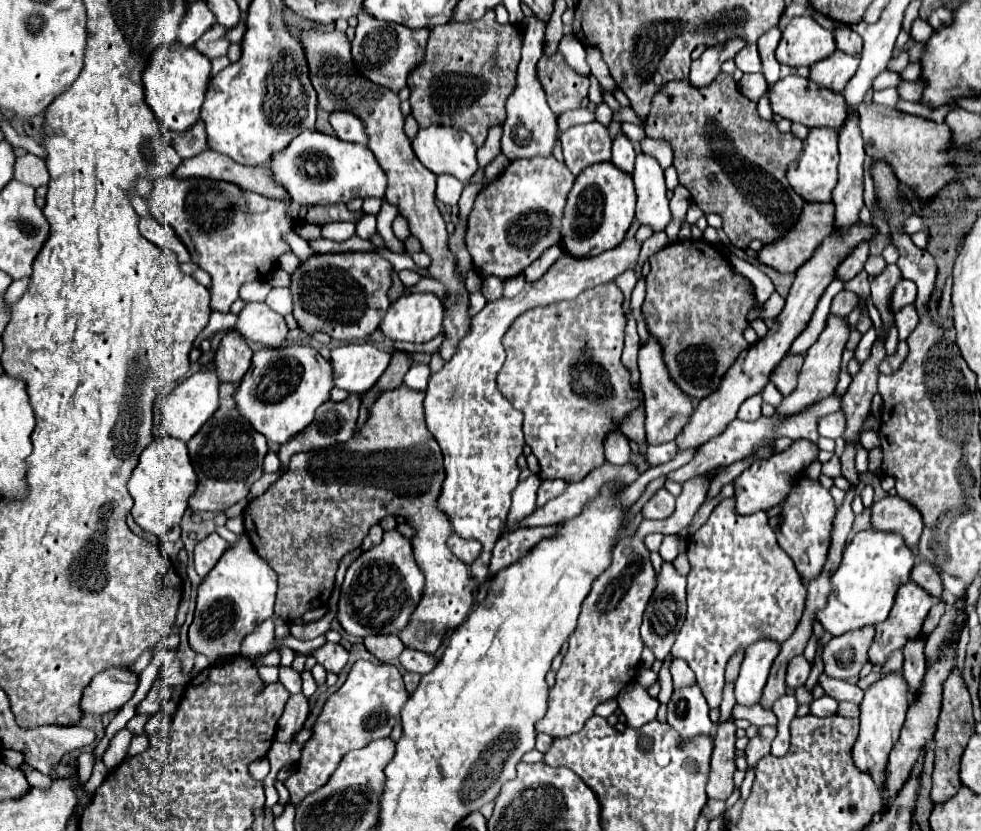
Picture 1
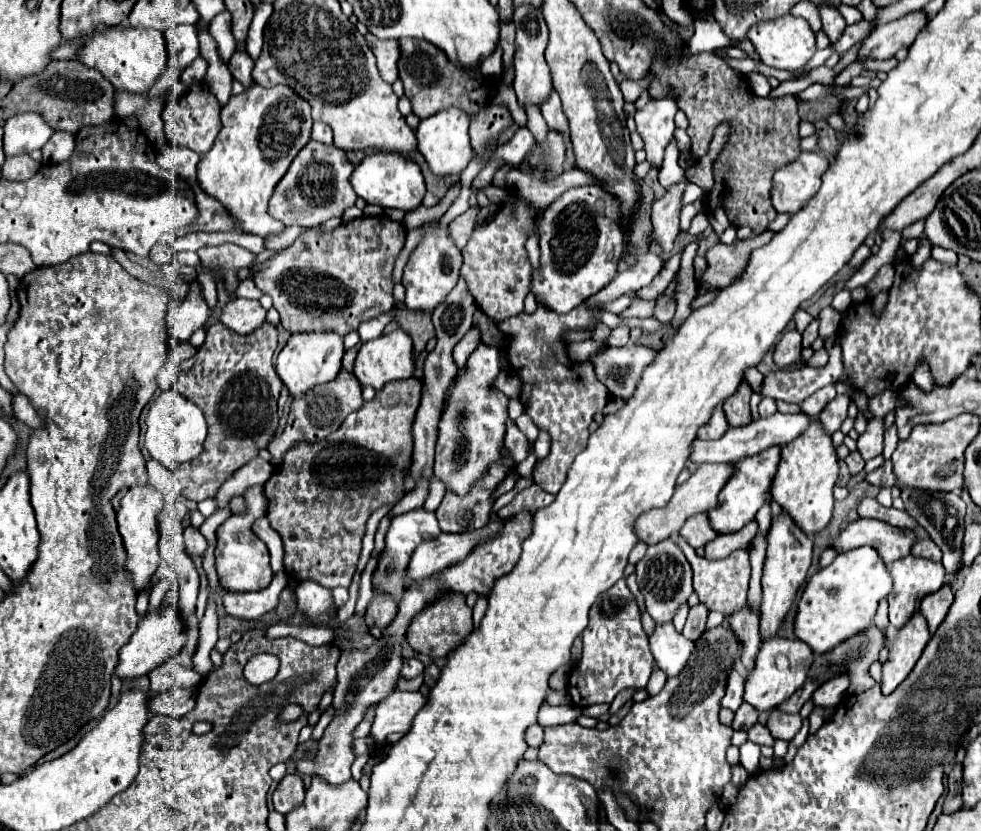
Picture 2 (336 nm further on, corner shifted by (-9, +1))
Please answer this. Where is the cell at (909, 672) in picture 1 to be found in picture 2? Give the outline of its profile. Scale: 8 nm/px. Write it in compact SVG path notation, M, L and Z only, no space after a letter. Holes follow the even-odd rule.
M944 584L940 590L928 594L926 598L922 598L920 612L926 616L932 634L936 632L936 628L940 626L940 622L946 618L948 608L952 606L952 600L954 600L954 590L948 584Z

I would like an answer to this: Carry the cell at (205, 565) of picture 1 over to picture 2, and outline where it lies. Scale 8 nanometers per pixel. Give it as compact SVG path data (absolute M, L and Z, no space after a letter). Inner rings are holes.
M194 526L184 528L184 550L190 556L202 556L206 550L206 540Z

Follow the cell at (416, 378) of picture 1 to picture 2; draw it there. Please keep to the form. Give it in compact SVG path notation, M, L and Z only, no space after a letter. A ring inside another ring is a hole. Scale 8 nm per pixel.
M472 326L472 328L466 332L466 336L464 336L464 338L456 344L456 348L454 348L454 360L458 362L458 366L464 366L464 364L468 362L470 354L478 348L480 342L482 342L482 340L480 340L480 330Z

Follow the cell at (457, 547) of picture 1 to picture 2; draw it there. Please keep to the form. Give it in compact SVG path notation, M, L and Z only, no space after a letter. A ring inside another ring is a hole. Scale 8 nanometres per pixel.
M502 448L502 456L498 462L492 462L488 472L468 490L468 494L464 496L458 496L454 492L446 492L442 504L438 506L436 510L436 516L438 516L438 522L440 522L440 528L442 532L462 532L462 530L480 530L488 524L490 520L490 512L492 512L492 506L494 506L494 490L498 488L498 484L514 470L514 460L510 456L510 452L506 448Z

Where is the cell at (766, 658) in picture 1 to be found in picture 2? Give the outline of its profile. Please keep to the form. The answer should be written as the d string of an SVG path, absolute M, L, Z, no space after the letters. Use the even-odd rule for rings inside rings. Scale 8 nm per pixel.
M780 512L776 518L772 518L772 526L768 530L768 552L764 562L762 604L760 604L760 632L764 640L776 634L784 616L792 608L796 592L810 568L810 560L812 560L812 538L806 536L786 512Z

